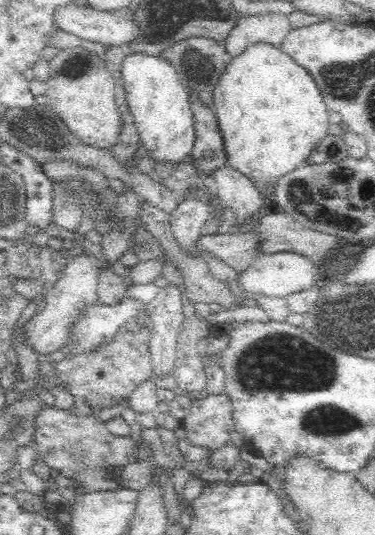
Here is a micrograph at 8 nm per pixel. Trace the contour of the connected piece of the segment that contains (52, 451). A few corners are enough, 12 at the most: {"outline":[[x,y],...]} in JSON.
{"outline":[[56,406],[33,414],[38,452],[87,493],[118,489],[105,466],[136,461],[131,438]]}

